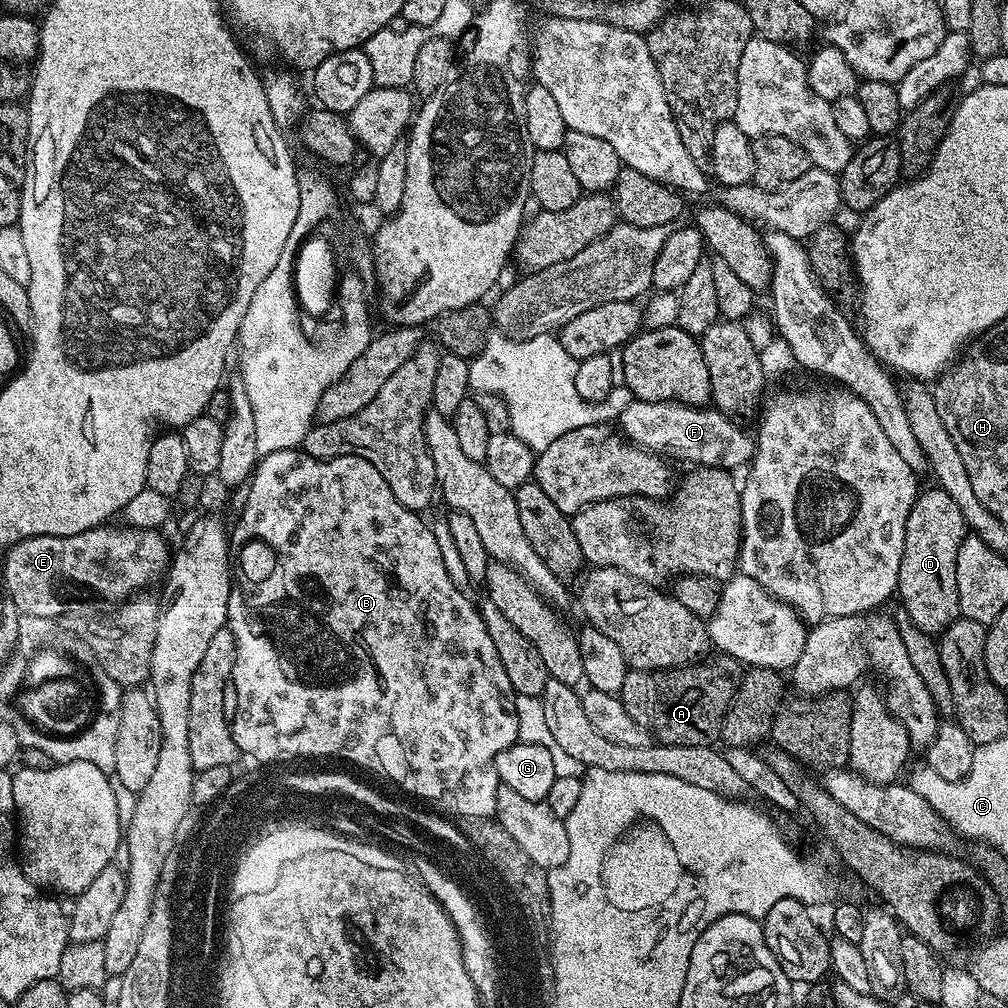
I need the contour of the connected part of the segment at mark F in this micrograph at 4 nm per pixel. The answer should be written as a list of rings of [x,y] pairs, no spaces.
[[[633,399],[618,418],[619,431],[649,452],[673,452],[684,460],[693,460],[693,465],[725,470],[743,469],[754,456],[753,437],[748,437],[735,423],[739,424],[731,415],[724,415],[712,406],[663,404],[637,399]]]

